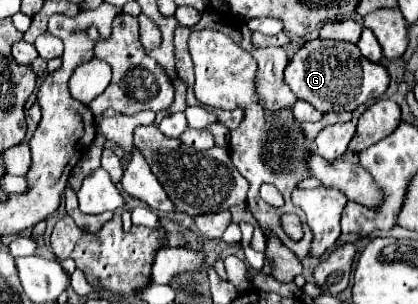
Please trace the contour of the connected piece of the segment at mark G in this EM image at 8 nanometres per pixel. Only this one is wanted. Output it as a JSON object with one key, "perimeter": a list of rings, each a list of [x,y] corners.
{"perimeter":[[[308,41],[286,67],[286,83],[298,99],[312,103],[320,113],[354,111],[356,107],[378,99],[390,83],[390,75],[382,63],[372,63],[360,55],[354,43],[344,41]]]}

